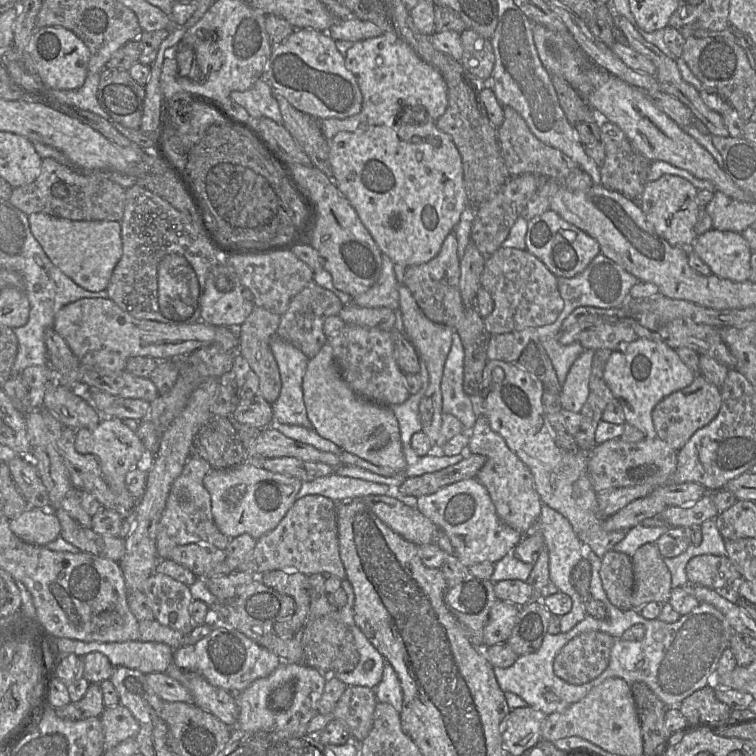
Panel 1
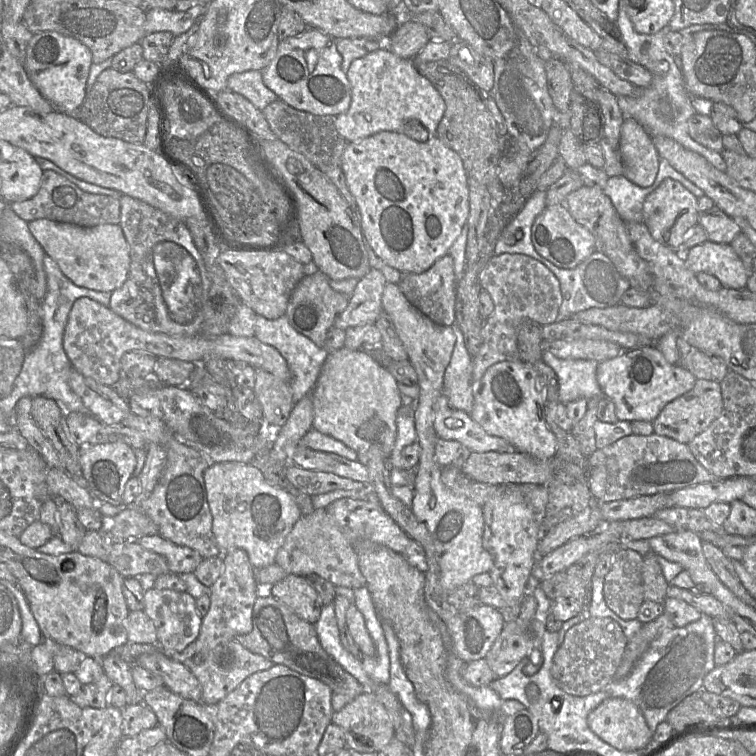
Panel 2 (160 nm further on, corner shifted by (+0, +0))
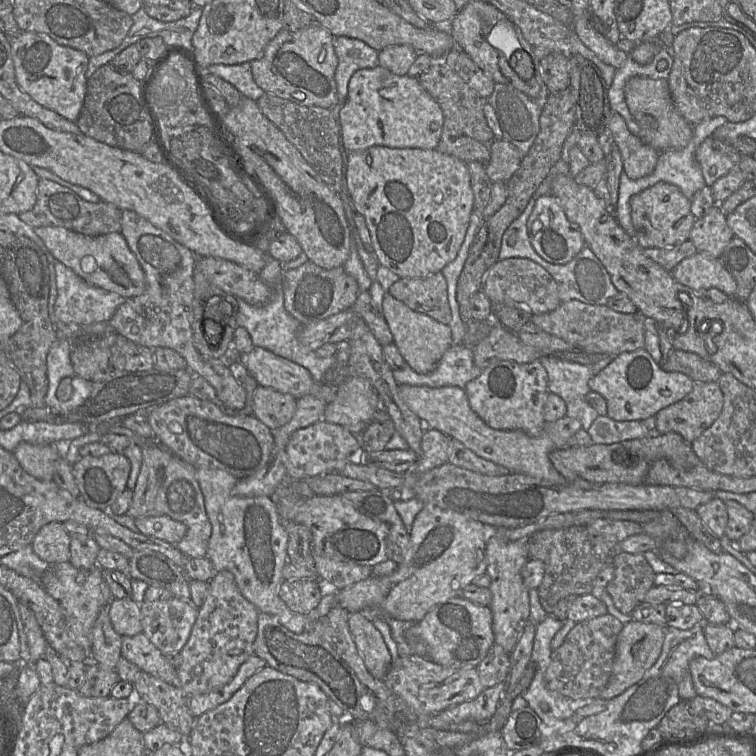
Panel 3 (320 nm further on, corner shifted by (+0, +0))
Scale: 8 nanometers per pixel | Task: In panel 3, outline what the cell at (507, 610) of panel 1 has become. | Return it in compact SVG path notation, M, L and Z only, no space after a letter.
M462 596L454 597L435 605L421 621L412 624L409 628L409 638L419 641L424 647L425 656L441 666L455 669L476 667L495 643L492 611L490 606L475 604Z

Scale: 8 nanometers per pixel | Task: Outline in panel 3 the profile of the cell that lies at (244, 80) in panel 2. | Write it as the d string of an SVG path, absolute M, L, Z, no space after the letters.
M251 62L237 65L215 64L209 66L204 73L218 76L231 83L243 97L258 101L265 91L253 79Z

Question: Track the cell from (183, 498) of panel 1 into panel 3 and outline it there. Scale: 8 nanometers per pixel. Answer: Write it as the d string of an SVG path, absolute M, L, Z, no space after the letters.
M152 443L142 448L142 465L133 490L133 501L127 512L132 518L166 515L187 526L186 535L176 547L189 558L206 557L212 525L207 516L204 497L196 478L197 469L181 458Z

